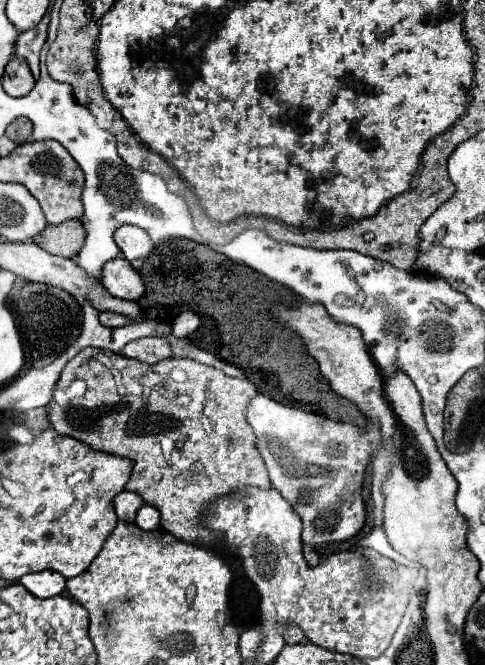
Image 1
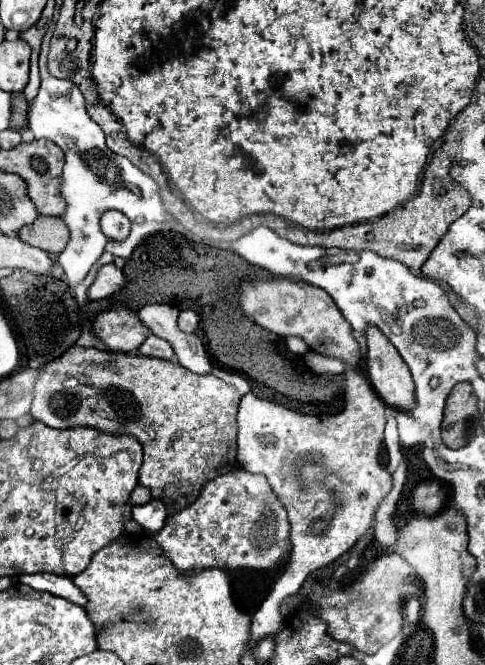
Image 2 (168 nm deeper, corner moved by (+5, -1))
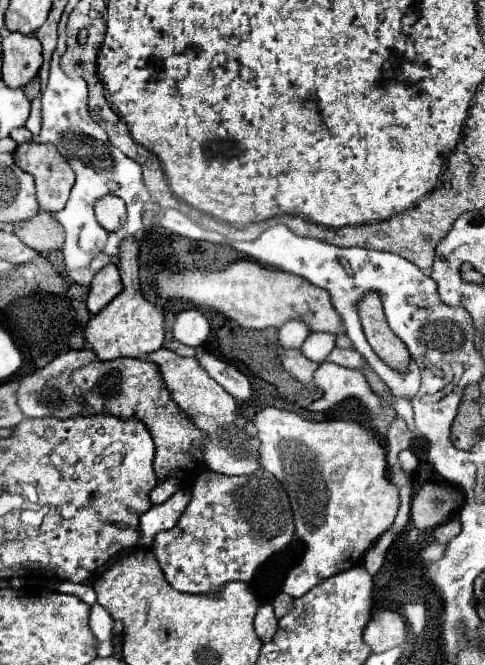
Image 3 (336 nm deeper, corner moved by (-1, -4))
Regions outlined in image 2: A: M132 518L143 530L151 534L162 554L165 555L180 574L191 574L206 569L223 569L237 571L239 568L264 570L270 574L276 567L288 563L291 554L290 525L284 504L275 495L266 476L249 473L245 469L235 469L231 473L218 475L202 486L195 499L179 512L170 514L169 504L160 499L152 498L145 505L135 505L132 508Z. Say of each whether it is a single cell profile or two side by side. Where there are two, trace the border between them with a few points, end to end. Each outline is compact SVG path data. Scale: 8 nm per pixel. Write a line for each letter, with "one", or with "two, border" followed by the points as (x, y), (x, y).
A: two, border (170, 514), (162, 526), (151, 534)

